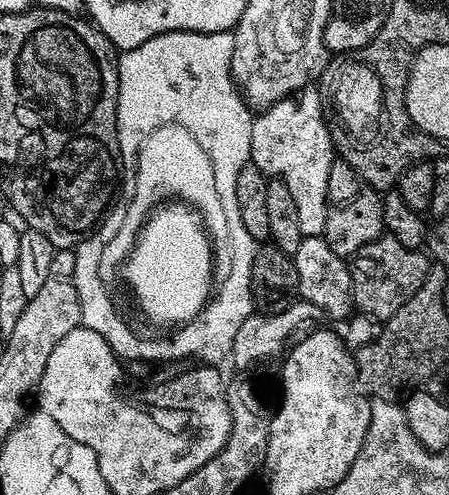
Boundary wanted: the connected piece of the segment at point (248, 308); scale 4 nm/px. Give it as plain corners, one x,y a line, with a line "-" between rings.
233,209
233,215
228,213
225,218
229,228
231,247
234,255
237,256
237,261
233,261
233,277
225,281
225,289
221,289
221,297
213,301
213,309
209,309
209,313
205,313
205,317
201,317
201,321
193,325
193,329
185,329
185,333
176,329
168,335
159,335
153,339
137,337
113,306
109,295
110,290
101,281
97,261
93,261
93,277
89,277
91,283
79,283
79,288
76,289
79,292
81,325
102,335
113,353
125,361
129,359
139,363
149,363
149,355
155,355
155,351
163,351
167,343
173,343
173,353
185,353
185,345
197,345
197,341
205,341
205,363
221,363
217,361
223,360
224,357
226,360
232,354
235,334
239,331
239,327
243,327
243,319
247,319
255,312
253,291
249,287
255,242
253,236
247,231
247,227
243,227
243,219
239,219
239,213
235,213
235,209

